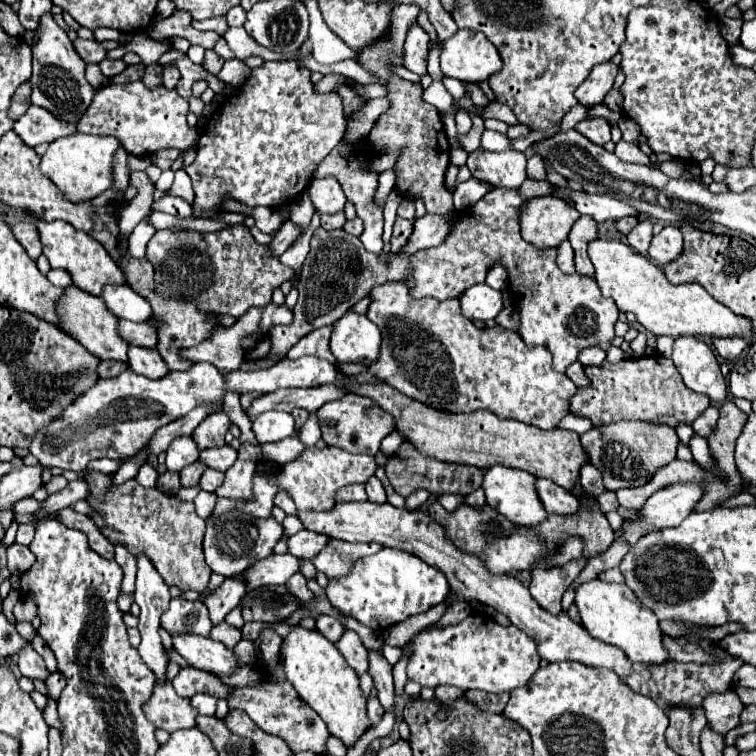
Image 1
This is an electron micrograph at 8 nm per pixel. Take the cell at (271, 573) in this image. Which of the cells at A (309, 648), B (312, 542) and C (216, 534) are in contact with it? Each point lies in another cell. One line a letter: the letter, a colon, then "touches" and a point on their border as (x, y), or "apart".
A: apart
B: touches (294, 555)
C: touches (259, 560)

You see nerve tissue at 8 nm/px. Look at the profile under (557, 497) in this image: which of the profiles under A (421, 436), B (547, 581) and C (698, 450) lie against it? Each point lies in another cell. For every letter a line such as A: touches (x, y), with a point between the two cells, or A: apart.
A: touches (555, 483)
B: apart
C: apart

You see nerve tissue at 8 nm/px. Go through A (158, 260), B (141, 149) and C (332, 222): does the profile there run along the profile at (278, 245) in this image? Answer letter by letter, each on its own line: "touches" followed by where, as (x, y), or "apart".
A: touches (272, 252)
B: apart
C: apart

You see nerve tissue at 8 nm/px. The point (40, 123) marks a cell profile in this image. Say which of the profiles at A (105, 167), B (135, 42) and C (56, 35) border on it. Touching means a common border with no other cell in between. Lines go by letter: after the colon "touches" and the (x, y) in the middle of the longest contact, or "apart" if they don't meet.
A: touches (62, 135)
B: apart
C: touches (53, 114)

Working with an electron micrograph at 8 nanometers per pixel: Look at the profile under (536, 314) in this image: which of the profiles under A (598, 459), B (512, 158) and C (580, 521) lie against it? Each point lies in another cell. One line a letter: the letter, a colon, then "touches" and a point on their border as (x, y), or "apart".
A: apart
B: touches (504, 188)
C: apart

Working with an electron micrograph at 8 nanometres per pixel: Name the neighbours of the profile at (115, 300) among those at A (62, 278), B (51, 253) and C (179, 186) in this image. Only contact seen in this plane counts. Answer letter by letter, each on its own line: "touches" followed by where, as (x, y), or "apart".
A: apart
B: touches (111, 284)
C: apart

